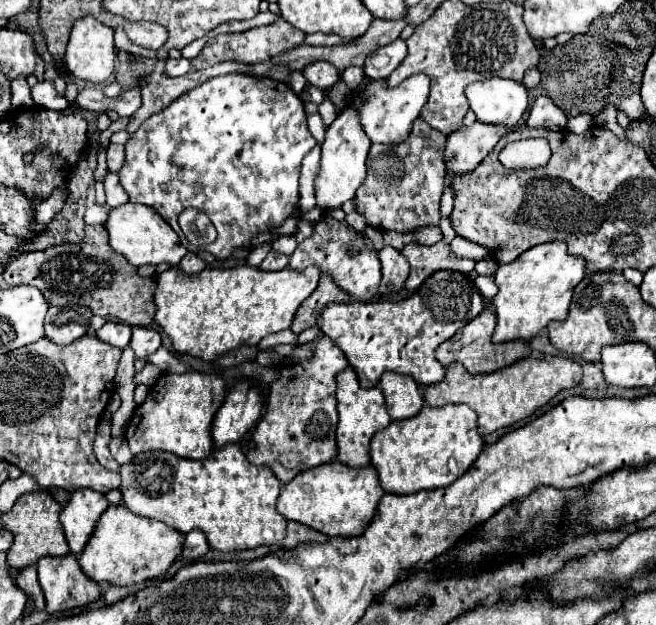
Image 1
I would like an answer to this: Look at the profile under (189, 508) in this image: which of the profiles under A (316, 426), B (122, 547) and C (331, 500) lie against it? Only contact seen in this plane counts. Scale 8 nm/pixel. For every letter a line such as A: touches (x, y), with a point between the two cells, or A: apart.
A: touches (266, 465)
B: touches (153, 518)
C: touches (276, 506)

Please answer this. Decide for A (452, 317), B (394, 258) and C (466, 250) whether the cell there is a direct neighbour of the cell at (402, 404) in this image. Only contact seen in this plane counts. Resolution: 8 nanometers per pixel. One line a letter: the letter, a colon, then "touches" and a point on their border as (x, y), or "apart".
A: touches (398, 373)
B: apart
C: apart

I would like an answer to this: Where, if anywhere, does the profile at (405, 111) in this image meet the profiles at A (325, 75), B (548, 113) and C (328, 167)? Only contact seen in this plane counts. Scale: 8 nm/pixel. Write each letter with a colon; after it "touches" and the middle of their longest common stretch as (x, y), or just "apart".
A: apart
B: apart
C: touches (361, 123)

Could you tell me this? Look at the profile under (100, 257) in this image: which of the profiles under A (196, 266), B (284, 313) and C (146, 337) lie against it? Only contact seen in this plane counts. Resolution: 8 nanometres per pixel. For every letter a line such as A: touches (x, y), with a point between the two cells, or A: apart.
A: apart
B: touches (154, 300)
C: touches (140, 325)

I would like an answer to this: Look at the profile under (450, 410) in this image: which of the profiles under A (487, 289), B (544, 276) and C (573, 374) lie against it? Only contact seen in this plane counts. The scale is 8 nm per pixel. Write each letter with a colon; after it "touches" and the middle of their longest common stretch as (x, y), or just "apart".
A: apart
B: apart
C: touches (459, 403)

